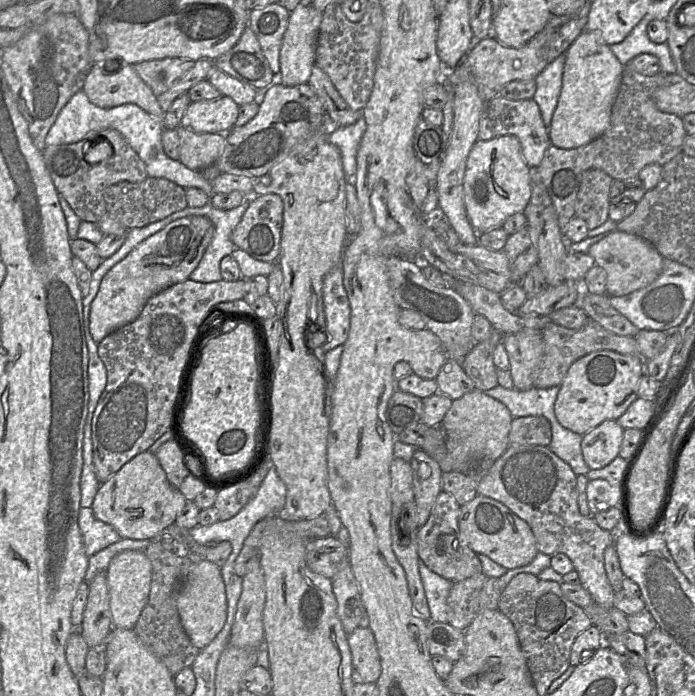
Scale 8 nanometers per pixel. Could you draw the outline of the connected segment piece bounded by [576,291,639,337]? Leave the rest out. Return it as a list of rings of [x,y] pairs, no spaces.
[[[583,291],[576,301],[576,306],[606,330],[620,336],[635,337],[639,329],[611,306],[610,297],[612,296],[607,294],[596,295]]]

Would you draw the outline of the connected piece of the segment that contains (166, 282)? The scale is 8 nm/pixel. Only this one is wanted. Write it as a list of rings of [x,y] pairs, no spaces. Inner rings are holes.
[[[205,216],[177,219],[139,243],[102,278],[90,306],[89,330],[98,344],[115,330],[133,322],[149,298],[162,290],[189,279],[208,247],[214,225]]]

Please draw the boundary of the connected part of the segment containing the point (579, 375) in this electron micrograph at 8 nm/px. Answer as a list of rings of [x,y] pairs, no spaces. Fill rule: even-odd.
[[[614,351],[592,352],[569,368],[563,379],[554,404],[555,416],[566,429],[584,435],[605,420],[617,420],[638,398],[645,362],[640,356],[623,355]]]

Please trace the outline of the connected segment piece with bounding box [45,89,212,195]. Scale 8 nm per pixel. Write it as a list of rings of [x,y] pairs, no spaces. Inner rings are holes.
[[[81,89],[76,92],[59,112],[54,124],[45,138],[45,146],[71,144],[82,140],[89,133],[112,128],[122,134],[132,149],[144,162],[148,177],[165,178],[187,188],[198,188],[212,195],[211,182],[207,181],[200,171],[191,170],[179,160],[169,158],[162,145],[163,125],[142,108],[132,103],[121,104],[112,108],[100,108],[92,104]]]

